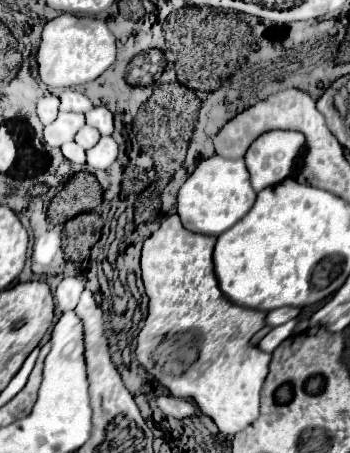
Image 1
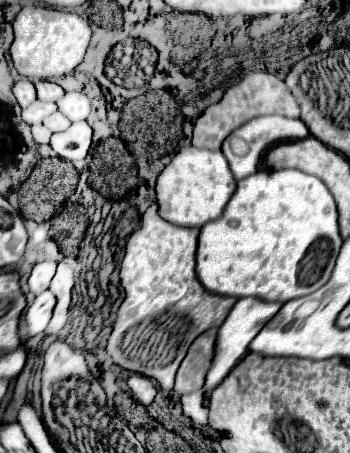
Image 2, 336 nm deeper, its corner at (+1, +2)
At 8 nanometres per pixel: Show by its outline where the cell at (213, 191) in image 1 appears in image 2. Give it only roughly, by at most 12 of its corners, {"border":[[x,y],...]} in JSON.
{"border":[[182,148],[156,182],[160,216],[202,228],[236,192],[222,152]]}

